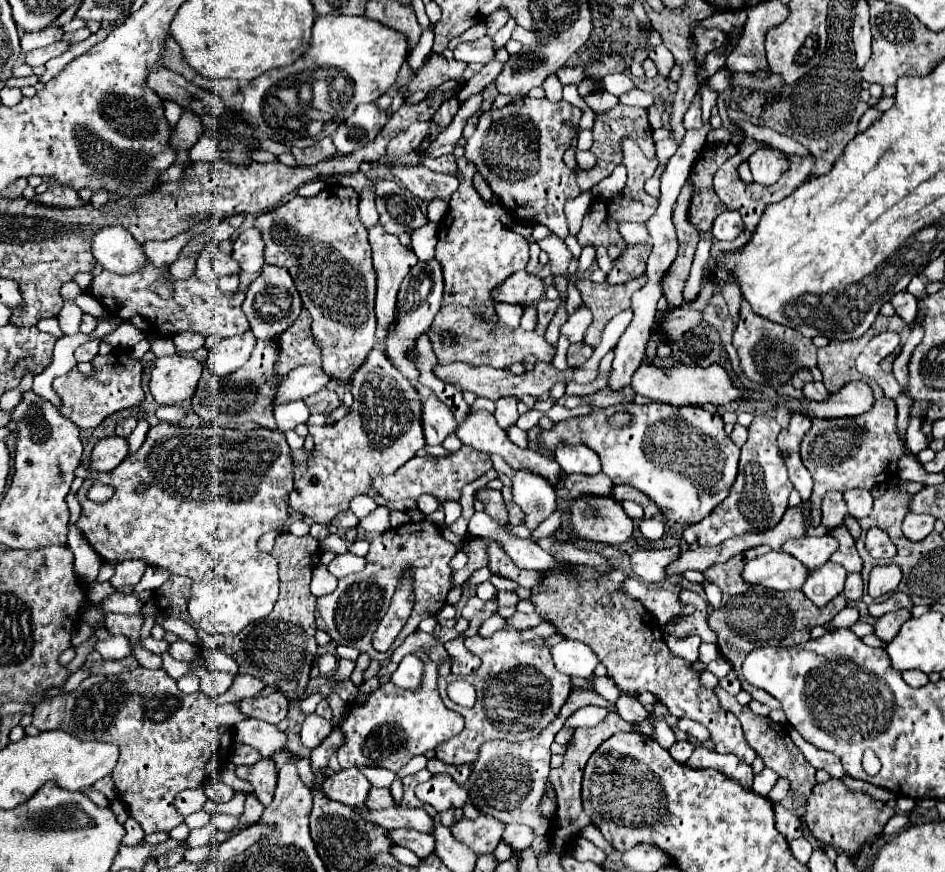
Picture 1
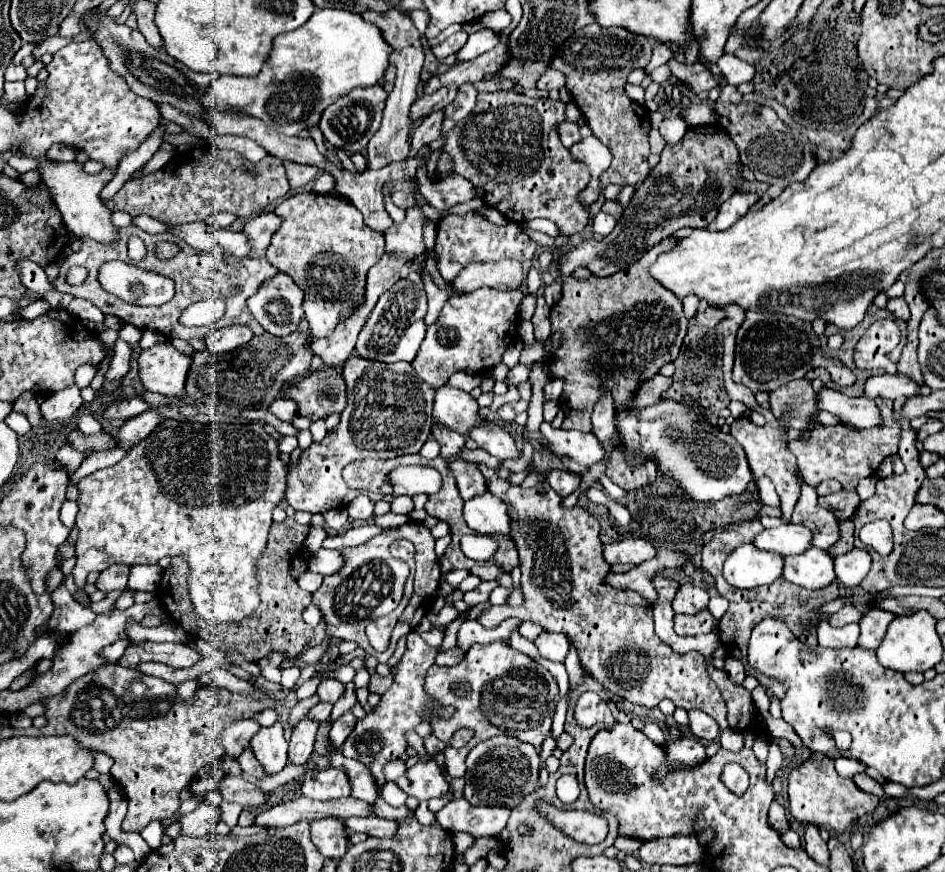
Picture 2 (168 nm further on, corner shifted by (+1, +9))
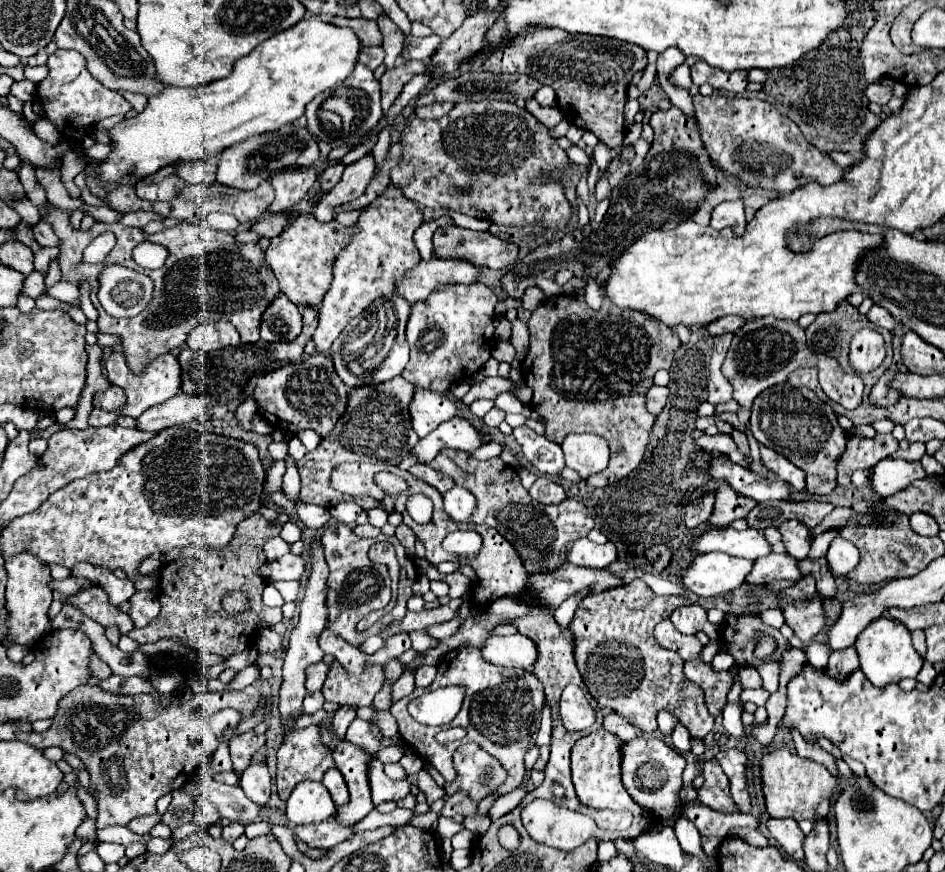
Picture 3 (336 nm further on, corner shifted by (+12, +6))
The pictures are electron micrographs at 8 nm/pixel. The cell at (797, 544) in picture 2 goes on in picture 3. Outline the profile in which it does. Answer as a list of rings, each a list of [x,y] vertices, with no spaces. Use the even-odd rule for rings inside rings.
[[[723,528],[723,530],[711,530],[703,536],[695,538],[691,544],[687,544],[689,552],[699,556],[707,552],[725,552],[735,558],[747,558],[757,560],[761,556],[767,556],[769,544],[765,536],[753,528],[747,530],[735,530],[735,528]]]

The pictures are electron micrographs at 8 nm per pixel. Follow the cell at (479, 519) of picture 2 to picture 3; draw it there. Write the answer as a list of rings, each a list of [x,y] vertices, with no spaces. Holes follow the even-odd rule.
[[[455,484],[449,492],[443,494],[443,504],[445,504],[445,512],[449,512],[453,520],[469,522],[469,516],[475,510],[475,496],[469,490]]]

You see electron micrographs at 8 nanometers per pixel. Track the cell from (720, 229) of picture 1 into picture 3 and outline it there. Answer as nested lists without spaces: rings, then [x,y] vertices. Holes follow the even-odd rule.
[[[735,200],[735,202],[721,202],[711,216],[711,228],[715,230],[723,230],[723,228],[733,228],[733,234],[739,238],[745,232],[745,214],[743,214],[743,202]]]

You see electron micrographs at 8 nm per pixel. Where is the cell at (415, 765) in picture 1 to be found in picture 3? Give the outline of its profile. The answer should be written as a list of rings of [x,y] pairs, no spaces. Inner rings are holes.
[[[401,744],[391,745],[382,748],[376,756],[383,764],[397,763],[404,754],[404,748]]]

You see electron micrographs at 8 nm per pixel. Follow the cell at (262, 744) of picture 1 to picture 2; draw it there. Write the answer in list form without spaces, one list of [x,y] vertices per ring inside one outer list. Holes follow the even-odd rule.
[[[276,721],[270,727],[260,727],[258,733],[252,737],[250,747],[256,755],[256,759],[262,763],[266,773],[278,773],[286,765],[286,751],[288,741],[284,735],[284,725]]]

